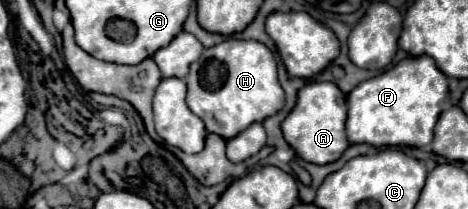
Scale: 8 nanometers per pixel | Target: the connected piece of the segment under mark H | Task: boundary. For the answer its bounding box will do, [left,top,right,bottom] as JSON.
[187,39,285,139]

